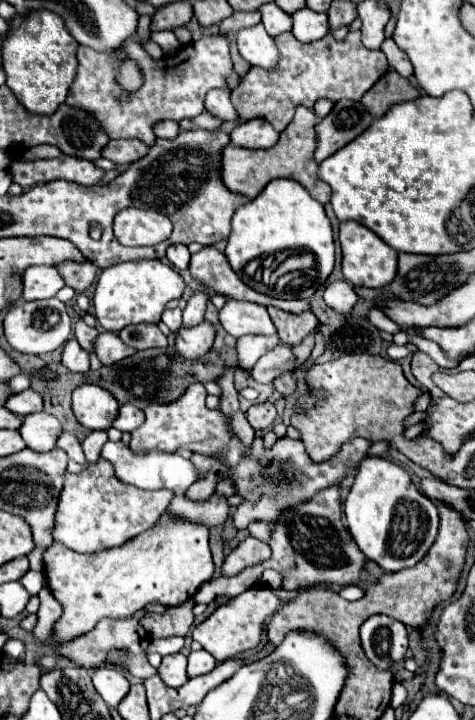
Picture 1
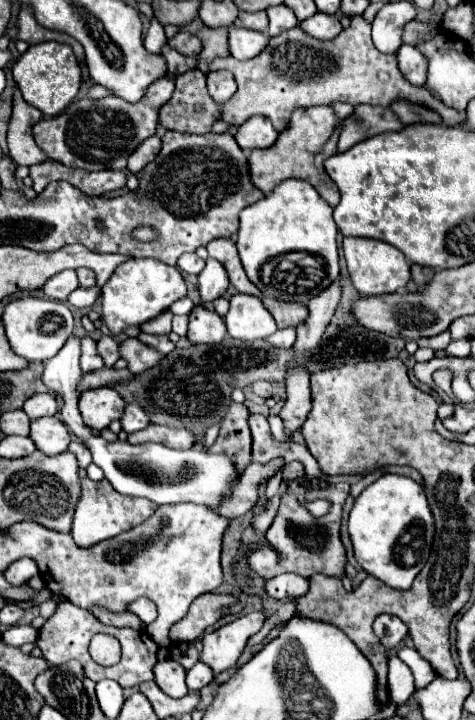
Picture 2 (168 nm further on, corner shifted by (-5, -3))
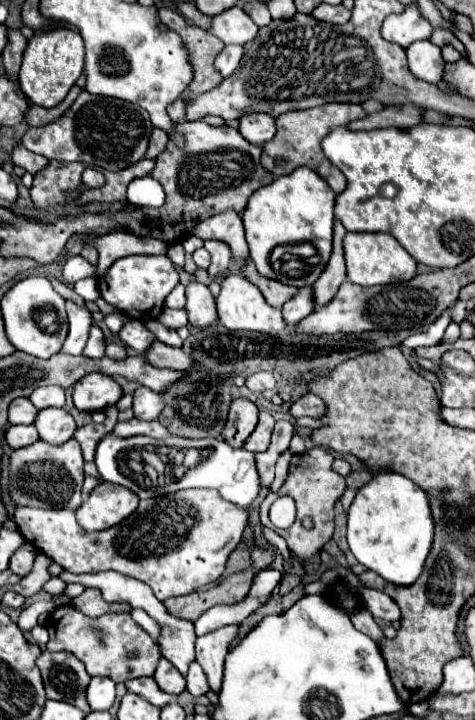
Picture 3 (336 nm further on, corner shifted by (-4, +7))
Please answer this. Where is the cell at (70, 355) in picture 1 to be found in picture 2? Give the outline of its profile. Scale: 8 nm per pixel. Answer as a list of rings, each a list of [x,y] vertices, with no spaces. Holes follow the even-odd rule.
[[[90,336],[82,338],[82,358],[80,358],[80,364],[82,364],[82,372],[92,372],[92,370],[98,370],[104,366],[98,350],[96,350],[96,340],[92,340]]]

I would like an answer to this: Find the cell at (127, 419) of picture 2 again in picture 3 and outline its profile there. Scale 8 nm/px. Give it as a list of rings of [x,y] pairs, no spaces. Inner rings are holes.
[[[139,386],[135,392],[133,392],[133,412],[135,412],[135,418],[139,420],[155,420],[163,410],[163,400],[159,398],[157,392],[145,388],[145,386]]]

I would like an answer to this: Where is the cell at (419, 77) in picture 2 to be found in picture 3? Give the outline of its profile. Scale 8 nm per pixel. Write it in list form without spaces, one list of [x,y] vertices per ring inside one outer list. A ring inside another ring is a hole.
[[[417,40],[407,48],[407,60],[415,78],[427,80],[431,84],[441,82],[445,60],[441,58],[439,46],[431,44],[429,40]]]

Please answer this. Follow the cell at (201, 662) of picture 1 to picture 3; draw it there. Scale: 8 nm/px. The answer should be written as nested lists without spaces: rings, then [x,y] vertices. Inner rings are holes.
[[[191,662],[189,666],[189,672],[187,672],[187,690],[193,694],[193,696],[201,696],[209,690],[209,684],[207,684],[207,676],[203,672],[203,668],[199,666],[199,662]]]

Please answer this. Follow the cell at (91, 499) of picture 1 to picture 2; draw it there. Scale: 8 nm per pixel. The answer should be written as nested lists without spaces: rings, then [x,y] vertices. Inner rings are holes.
[[[88,478],[82,480],[82,496],[78,500],[76,506],[76,514],[74,514],[74,524],[72,524],[72,536],[74,542],[82,548],[90,548],[102,540],[114,538],[120,532],[126,532],[130,528],[134,528],[136,524],[142,524],[158,506],[146,498],[130,498],[130,496],[122,496],[118,494],[108,480],[100,480],[100,482],[92,482]]]

